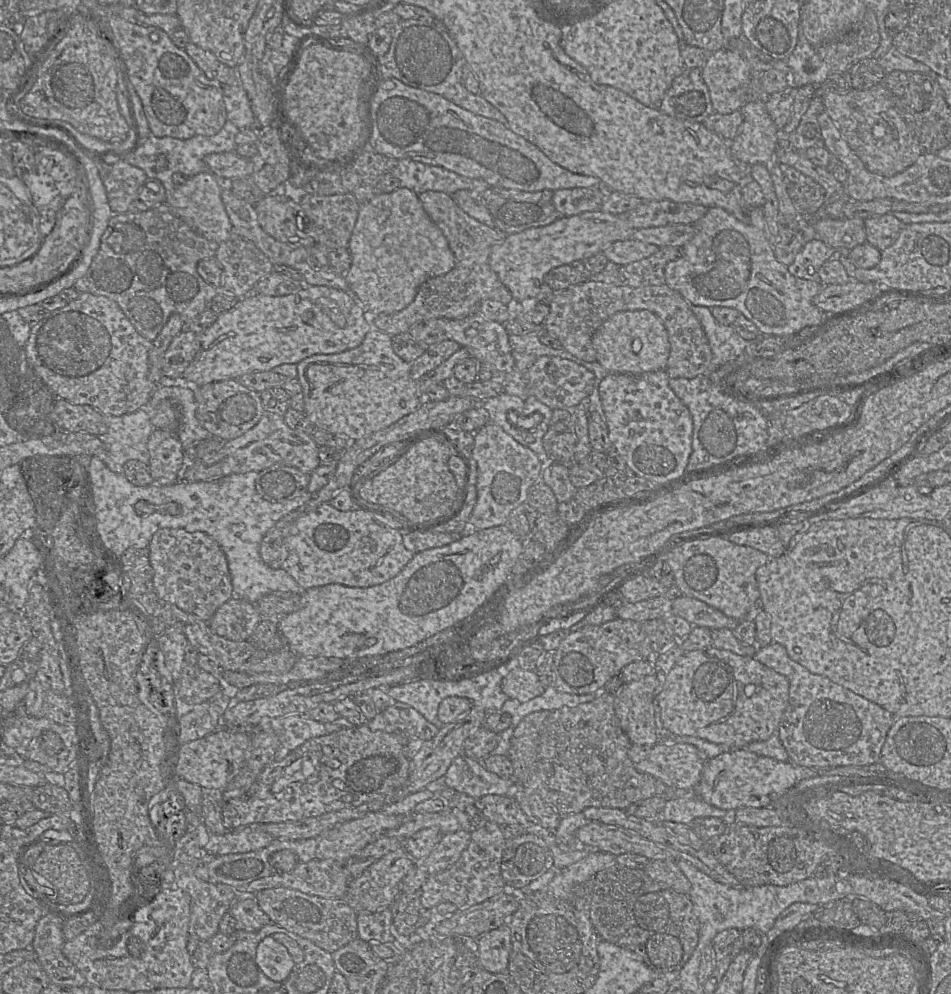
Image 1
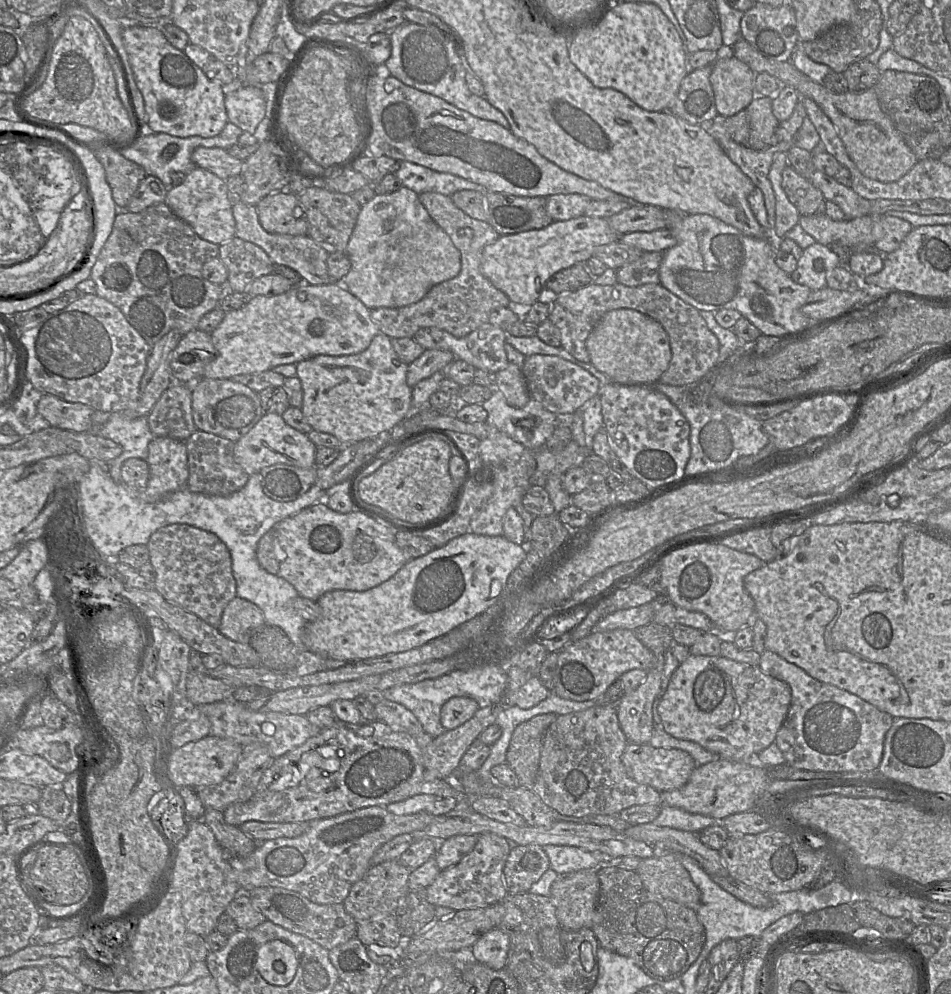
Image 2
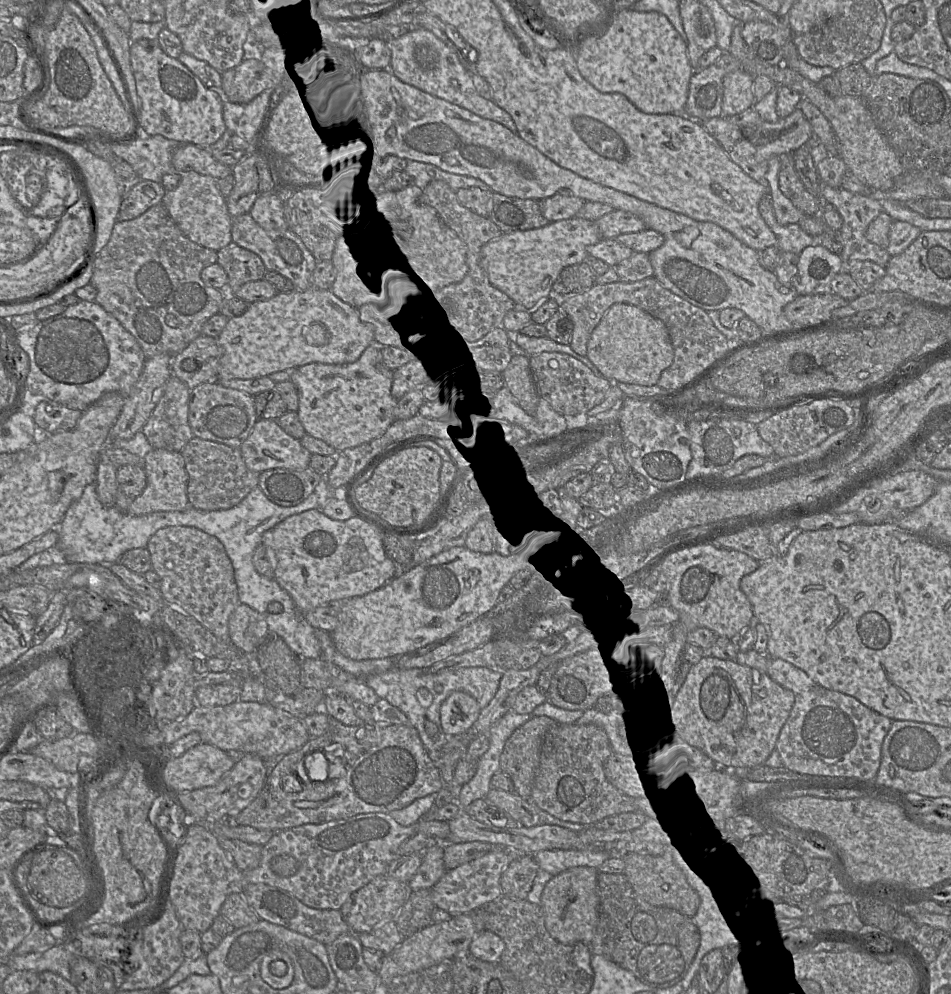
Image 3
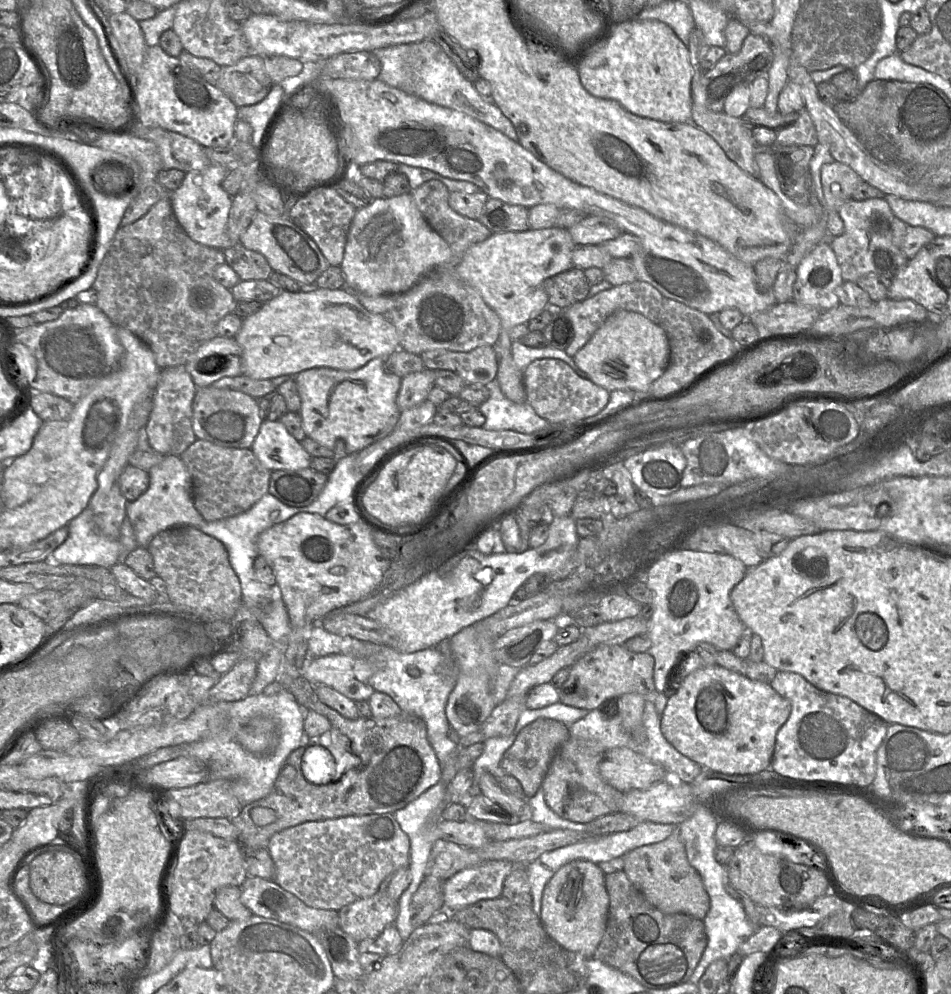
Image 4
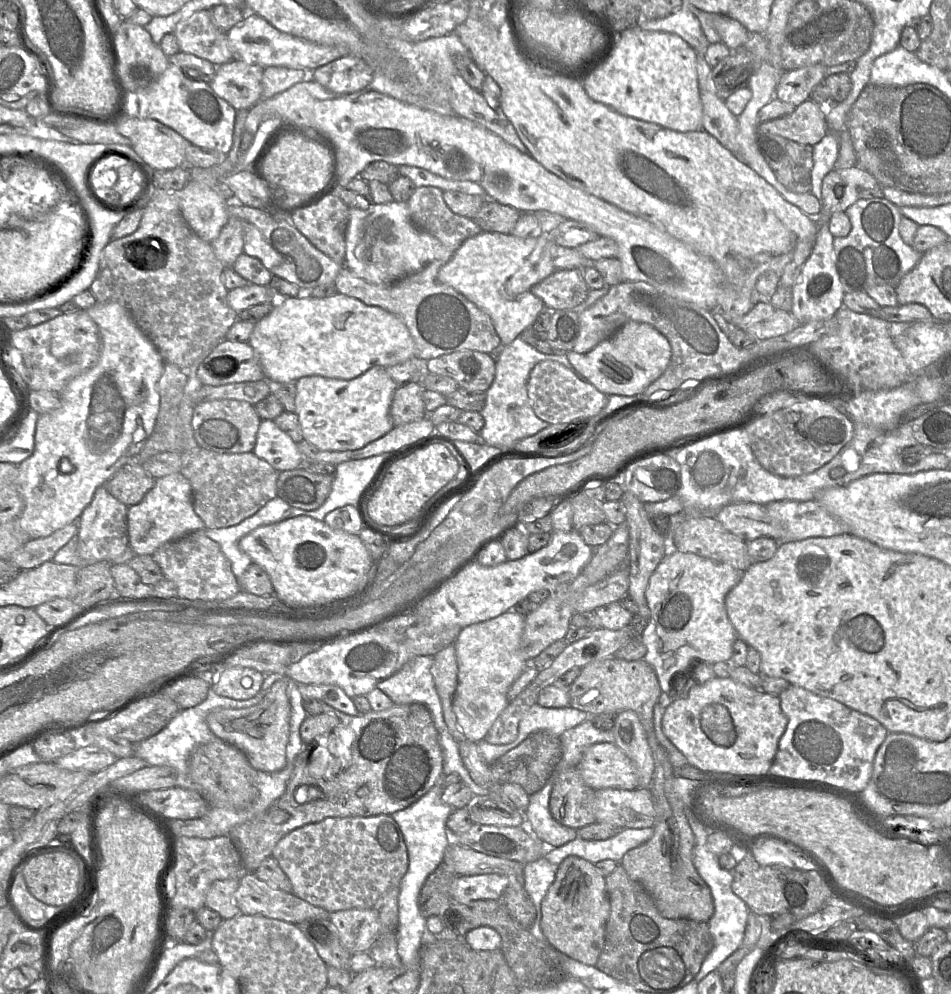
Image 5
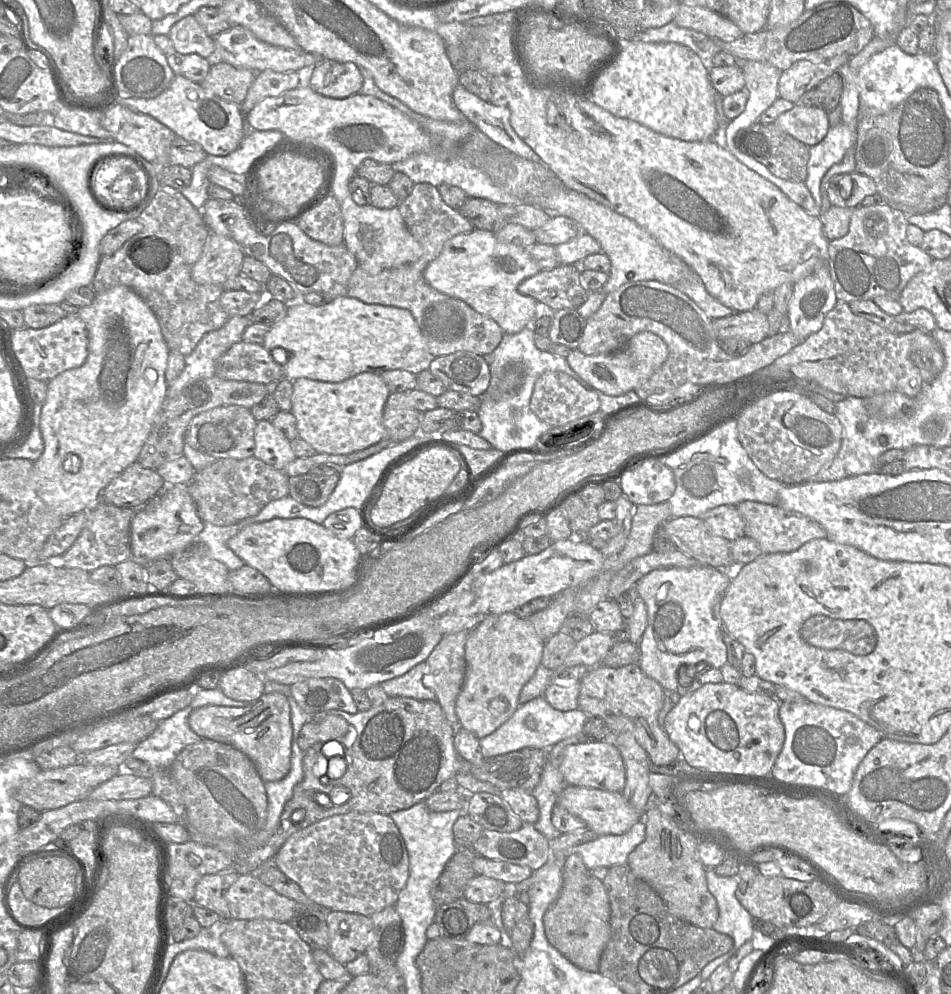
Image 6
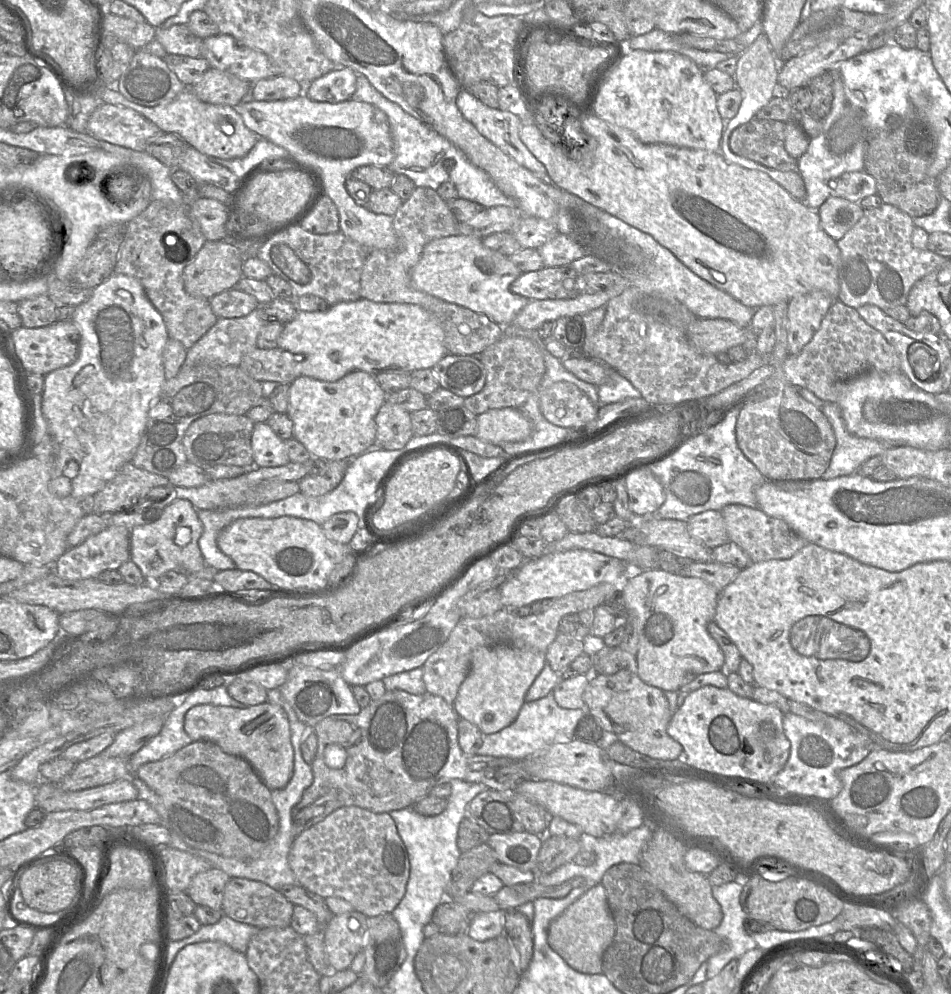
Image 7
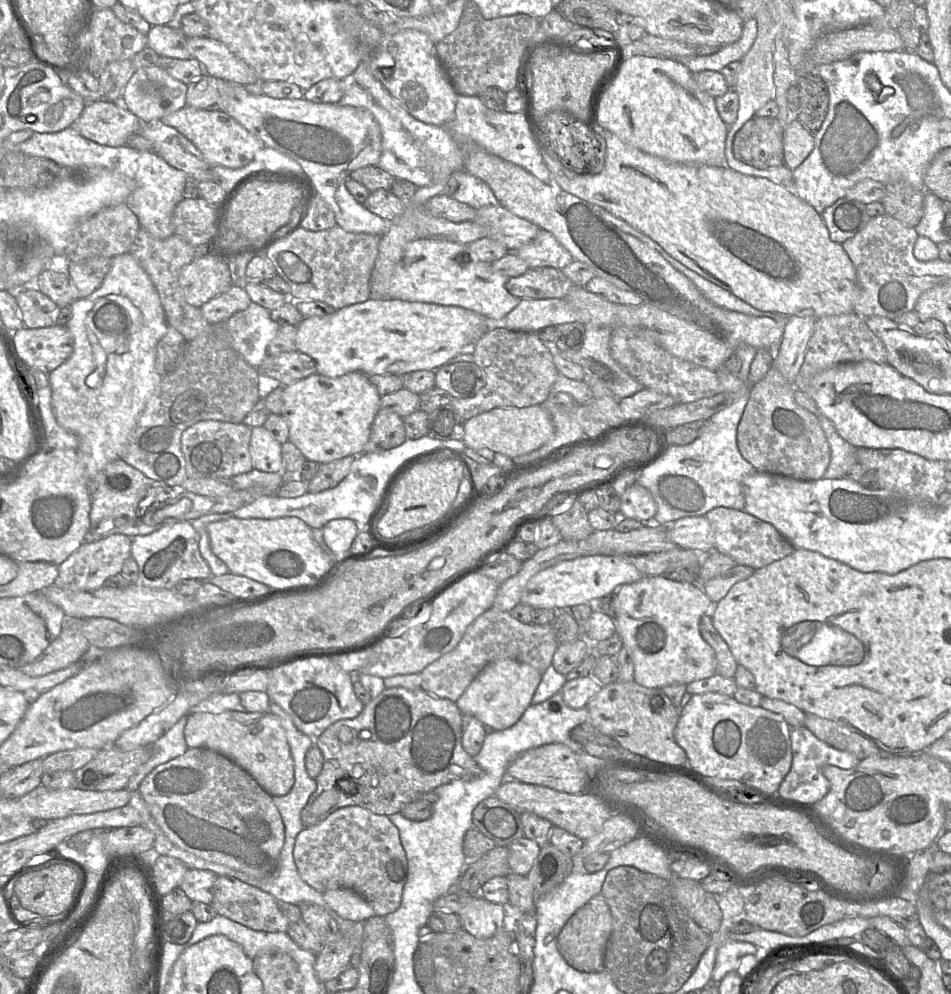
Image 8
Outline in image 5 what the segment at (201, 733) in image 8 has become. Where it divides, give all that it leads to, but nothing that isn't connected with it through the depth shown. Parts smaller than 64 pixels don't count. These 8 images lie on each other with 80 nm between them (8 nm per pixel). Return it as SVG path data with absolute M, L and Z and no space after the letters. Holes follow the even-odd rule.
M282 676L266 691L262 700L251 707L214 709L206 718L214 735L239 749L256 770L276 772L286 766L286 747L290 730L290 703L287 697L289 681L292 680Z

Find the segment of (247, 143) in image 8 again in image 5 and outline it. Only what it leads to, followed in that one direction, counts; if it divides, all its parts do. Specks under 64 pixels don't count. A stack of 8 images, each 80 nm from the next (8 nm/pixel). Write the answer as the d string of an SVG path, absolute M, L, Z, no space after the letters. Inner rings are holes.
M169 63L167 69L153 84L137 89L135 93L139 118L155 119L163 123L192 145L225 155L230 152L237 110L218 96L209 83L191 79L181 68Z

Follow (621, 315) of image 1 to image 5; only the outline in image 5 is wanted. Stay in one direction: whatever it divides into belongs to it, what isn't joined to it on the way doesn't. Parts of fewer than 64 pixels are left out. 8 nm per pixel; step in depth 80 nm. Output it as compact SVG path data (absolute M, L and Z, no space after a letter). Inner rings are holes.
M630 321L610 338L587 353L567 352L570 363L600 392L608 395L641 396L669 365L671 346L668 339L650 324Z

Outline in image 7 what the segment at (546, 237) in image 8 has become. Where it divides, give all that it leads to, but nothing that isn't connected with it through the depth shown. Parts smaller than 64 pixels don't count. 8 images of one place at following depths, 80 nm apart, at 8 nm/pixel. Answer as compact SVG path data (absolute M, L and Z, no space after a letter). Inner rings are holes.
M557 233L537 248L545 267L568 266L586 255L585 250L572 238Z

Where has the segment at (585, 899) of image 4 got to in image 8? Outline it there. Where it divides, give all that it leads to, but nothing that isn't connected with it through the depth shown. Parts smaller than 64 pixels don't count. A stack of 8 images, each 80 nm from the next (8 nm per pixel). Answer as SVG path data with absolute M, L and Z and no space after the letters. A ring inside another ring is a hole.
M602 893L593 896L566 922L556 937L558 950L567 963L578 971L604 970L604 952L613 928L610 908Z

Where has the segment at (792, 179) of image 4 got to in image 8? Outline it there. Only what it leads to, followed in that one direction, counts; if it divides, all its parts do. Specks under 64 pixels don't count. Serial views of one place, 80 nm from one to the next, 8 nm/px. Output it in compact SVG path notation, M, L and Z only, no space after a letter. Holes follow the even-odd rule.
M753 116L738 130L733 153L741 161L767 169L784 164L782 124L777 118Z

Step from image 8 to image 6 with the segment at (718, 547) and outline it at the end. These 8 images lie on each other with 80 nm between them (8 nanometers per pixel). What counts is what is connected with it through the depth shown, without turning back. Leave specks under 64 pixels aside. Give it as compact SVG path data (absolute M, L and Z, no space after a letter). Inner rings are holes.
M743 501L735 507L745 523L744 536L753 538L759 544L763 554L793 552L811 540L827 537L825 529L816 521L787 511L776 504Z

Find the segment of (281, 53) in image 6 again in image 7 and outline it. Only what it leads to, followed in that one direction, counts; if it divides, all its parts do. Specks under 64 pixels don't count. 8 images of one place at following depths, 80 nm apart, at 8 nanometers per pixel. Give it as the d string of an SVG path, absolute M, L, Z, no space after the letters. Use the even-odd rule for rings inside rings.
M218 34L203 39L202 53L210 67L227 71L252 83L277 75L269 57L256 49L241 44L229 34Z

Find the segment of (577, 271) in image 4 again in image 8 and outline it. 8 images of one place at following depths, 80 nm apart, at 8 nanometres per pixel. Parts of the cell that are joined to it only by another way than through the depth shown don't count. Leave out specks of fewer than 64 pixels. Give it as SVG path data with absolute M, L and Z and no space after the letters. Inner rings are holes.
M552 267L529 269L526 273L509 278L506 288L519 299L565 298L574 284L562 270Z

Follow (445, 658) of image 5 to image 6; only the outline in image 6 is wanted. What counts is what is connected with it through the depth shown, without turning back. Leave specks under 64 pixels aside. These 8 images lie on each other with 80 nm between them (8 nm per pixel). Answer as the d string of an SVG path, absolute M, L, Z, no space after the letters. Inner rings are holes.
M468 630L444 635L440 643L427 658L428 673L423 677L423 684L433 690L446 719L455 727L459 727L459 719L455 713L455 704L466 673L465 644L468 636Z

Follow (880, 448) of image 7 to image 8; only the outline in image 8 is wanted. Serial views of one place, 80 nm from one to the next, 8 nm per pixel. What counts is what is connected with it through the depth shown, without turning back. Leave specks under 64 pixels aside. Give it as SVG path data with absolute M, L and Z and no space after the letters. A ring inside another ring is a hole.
M820 413L818 416L831 450L830 463L823 477L827 479L845 477L850 469L858 463L858 448L845 441L825 415Z

